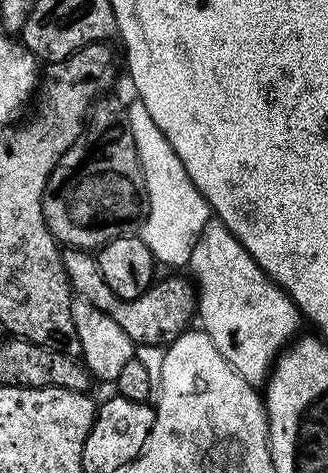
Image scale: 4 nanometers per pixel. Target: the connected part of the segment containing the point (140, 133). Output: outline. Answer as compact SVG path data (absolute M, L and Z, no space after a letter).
M137 98L132 99L126 110L147 187L147 206L141 221L143 241L160 265L168 264L171 270L182 269L189 264L198 236L207 221L212 219L211 207L197 186L193 186L189 174L185 174L185 166L181 166L181 158L177 158L177 150L173 150L173 146L169 146L169 138L157 130L157 122L149 118L149 110L145 110L143 103Z

